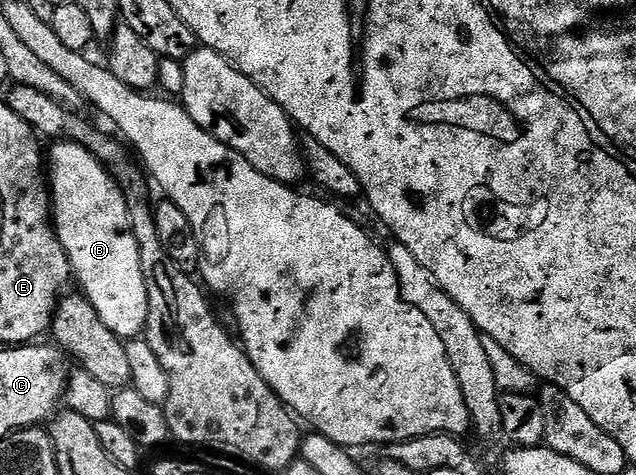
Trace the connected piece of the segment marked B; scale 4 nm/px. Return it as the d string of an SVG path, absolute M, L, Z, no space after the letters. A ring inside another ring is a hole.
M62 139L57 142L58 145L54 150L48 153L48 184L52 194L52 220L54 227L58 231L58 238L64 247L64 251L70 260L70 267L76 281L79 281L81 292L92 303L92 307L96 307L96 315L100 315L100 323L104 323L104 327L108 327L108 331L112 331L118 337L123 339L133 339L145 330L146 320L148 319L148 291L146 290L146 280L144 279L144 271L140 267L140 247L136 243L136 235L132 231L132 223L130 222L130 212L126 206L126 196L122 194L122 189L118 182L110 175L109 169L99 163L92 154L84 148L83 145L77 145L75 141Z

